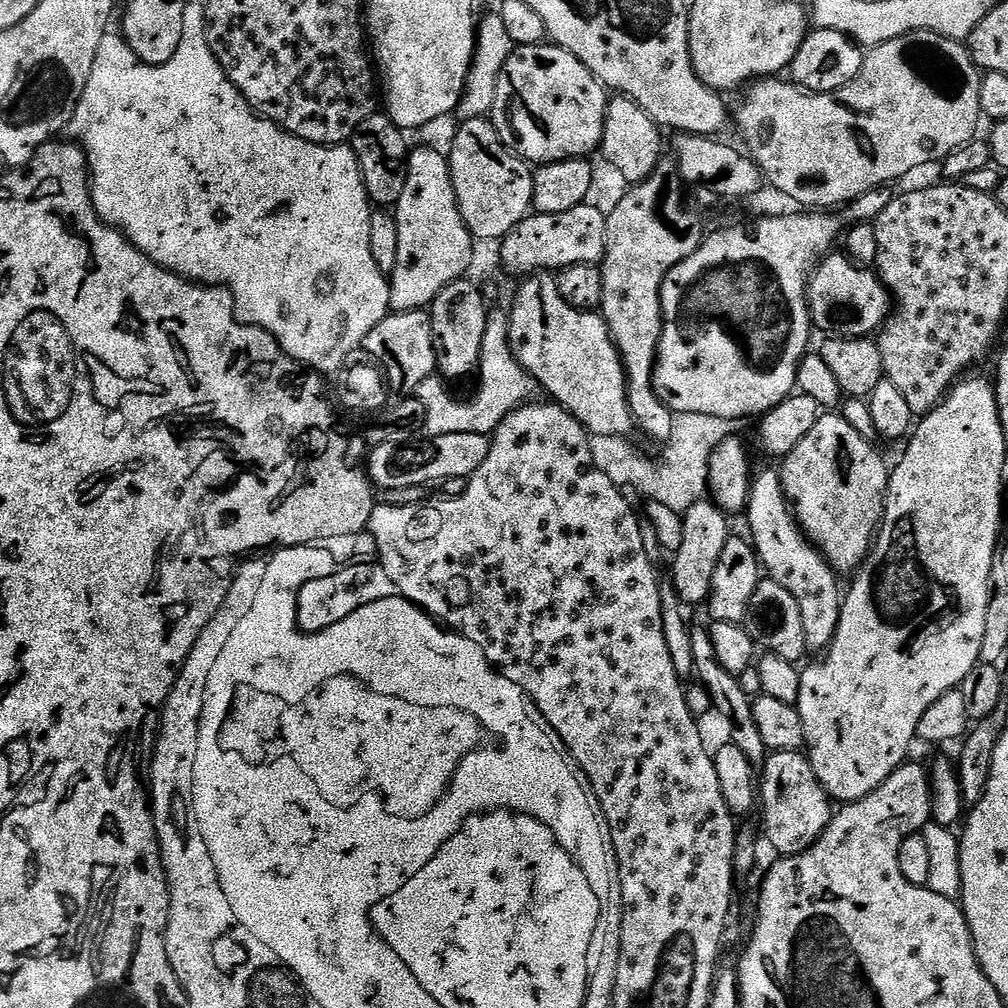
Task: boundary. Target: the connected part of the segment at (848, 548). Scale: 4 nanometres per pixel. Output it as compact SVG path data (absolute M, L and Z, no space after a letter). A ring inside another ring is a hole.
M824 414L814 430L810 430L810 434L806 434L806 438L802 438L802 442L798 442L798 446L794 446L794 450L782 460L784 492L788 495L801 528L840 574L855 573L864 563L872 551L880 522L884 518L890 468L872 449L872 443L869 437L858 434L858 430L850 426L843 414Z

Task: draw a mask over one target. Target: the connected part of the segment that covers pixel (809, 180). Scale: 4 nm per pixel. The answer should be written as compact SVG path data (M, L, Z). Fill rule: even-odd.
M908 32L905 36L894 38L890 42L882 42L875 45L865 55L864 65L854 78L846 86L842 86L837 92L808 92L798 84L793 84L784 78L765 78L755 81L747 89L748 97L740 108L740 113L735 113L734 120L740 123L740 132L744 135L747 151L750 153L756 165L764 173L767 183L773 184L784 196L789 196L796 206L803 206L808 210L836 210L839 204L847 205L858 199L862 194L871 192L873 188L883 188L891 185L891 180L900 180L903 176L911 174L915 168L924 168L927 164L943 162L954 150L958 150L963 144L969 144L977 135L976 127L982 121L980 110L980 77L981 69L976 67L972 60L972 54L961 41L951 40L940 36L937 32Z

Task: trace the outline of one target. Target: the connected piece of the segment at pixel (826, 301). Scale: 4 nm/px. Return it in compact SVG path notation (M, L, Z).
M829 254L819 261L818 276L820 272L820 284L813 283L808 290L808 311L812 314L813 325L819 331L821 328L822 331L828 332L824 334L831 334L836 338L871 337L873 334L879 333L885 327L889 317L893 315L894 297L889 292L887 284L880 279L871 267L861 266L851 255L836 255Z

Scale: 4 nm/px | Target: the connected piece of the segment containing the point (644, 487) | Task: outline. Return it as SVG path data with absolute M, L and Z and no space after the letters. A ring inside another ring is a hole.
M677 413L672 420L671 439L668 447L674 453L674 460L656 463L638 452L625 436L598 435L591 437L591 453L596 468L621 489L636 490L651 503L662 503L678 513L688 512L708 492L709 460L714 450L732 434L731 421L716 415Z

